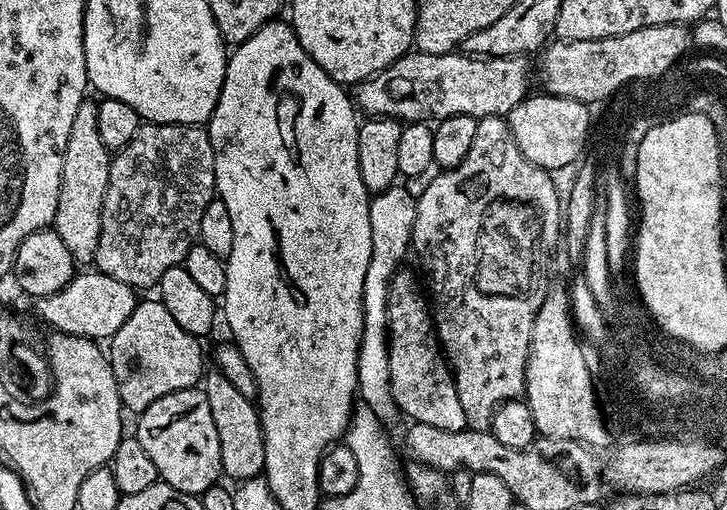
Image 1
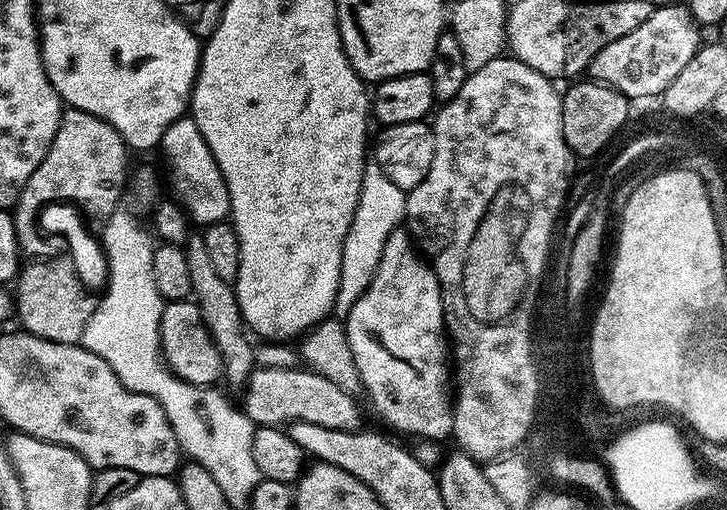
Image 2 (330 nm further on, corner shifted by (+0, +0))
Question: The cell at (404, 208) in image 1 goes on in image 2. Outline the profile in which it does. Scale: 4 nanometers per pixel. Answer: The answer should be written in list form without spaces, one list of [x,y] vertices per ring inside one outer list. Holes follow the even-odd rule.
[[[374,162],[364,165],[364,181],[360,187],[358,206],[354,210],[354,218],[350,222],[350,230],[346,234],[346,242],[342,246],[342,266],[340,267],[341,293],[359,294],[365,292],[378,270],[378,262],[382,258],[382,250],[386,246],[386,238],[394,229],[405,223],[406,194]]]

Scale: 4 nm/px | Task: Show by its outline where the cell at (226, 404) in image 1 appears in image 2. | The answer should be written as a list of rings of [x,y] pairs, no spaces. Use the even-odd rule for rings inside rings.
[[[189,235],[184,253],[186,254],[188,269],[190,269],[191,299],[198,306],[198,310],[202,314],[202,322],[218,350],[223,379],[225,381],[228,379],[236,387],[236,390],[243,389],[257,365],[254,344],[253,341],[248,341],[250,332],[242,318],[242,310],[238,306],[236,289],[233,285],[222,282],[222,277],[213,269],[206,251],[206,242],[203,235]]]

